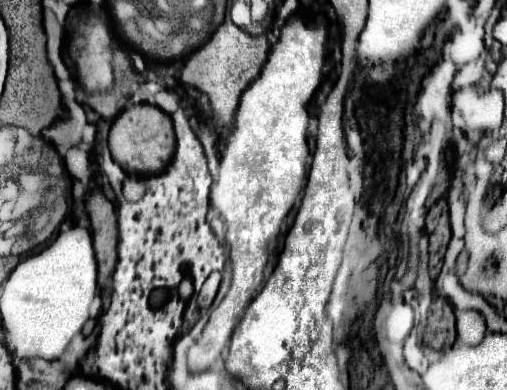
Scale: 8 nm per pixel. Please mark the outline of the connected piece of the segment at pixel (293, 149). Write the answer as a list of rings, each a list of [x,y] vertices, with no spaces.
[[[299,16],[291,18],[281,30],[279,42],[271,48],[261,76],[241,96],[235,126],[227,146],[221,150],[219,178],[211,186],[211,206],[221,212],[221,220],[227,226],[225,240],[231,246],[233,280],[223,302],[211,312],[201,338],[189,348],[191,370],[213,366],[215,358],[227,348],[245,306],[261,288],[267,244],[277,238],[279,226],[289,214],[305,178],[305,160],[309,156],[307,102],[321,84],[325,44],[327,28],[323,24],[309,26]]]

